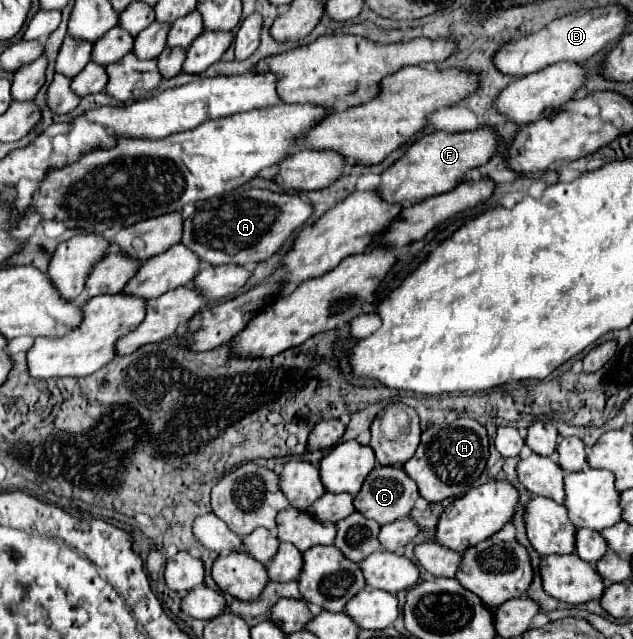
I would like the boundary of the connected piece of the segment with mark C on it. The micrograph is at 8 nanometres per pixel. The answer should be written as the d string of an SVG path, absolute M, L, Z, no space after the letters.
M377 464L369 476L365 478L361 490L357 492L355 500L353 500L353 506L357 512L361 512L365 518L385 518L385 520L375 520L379 524L389 524L389 522L395 522L397 518L405 518L409 516L415 500L417 500L419 492L417 492L417 486L415 482L399 468L399 466L381 466Z

